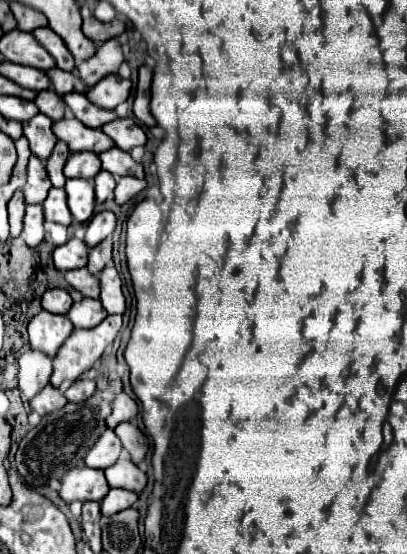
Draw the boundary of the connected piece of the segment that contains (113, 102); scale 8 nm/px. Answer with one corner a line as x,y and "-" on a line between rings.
110,74
110,76
102,78
96,86
92,86
86,92
86,96
92,104
106,108
106,110
114,110
118,104
126,102
126,98
130,96
130,88
132,88
130,80
124,80
116,74

